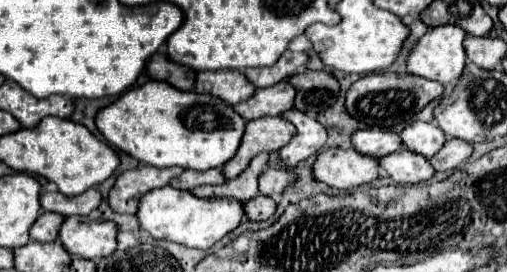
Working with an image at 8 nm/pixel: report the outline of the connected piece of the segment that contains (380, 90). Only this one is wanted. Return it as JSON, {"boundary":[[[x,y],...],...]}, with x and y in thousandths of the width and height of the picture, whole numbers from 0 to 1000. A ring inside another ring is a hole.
{"boundary":[[[734,268],[710,283],[702,305],[690,313],[682,335],[682,408],[710,452],[765,474],[785,452],[809,445],[817,415],[824,415],[840,379],[868,357],[876,342],[876,320],[868,305],[856,305],[848,290],[832,290],[809,268]]]}

